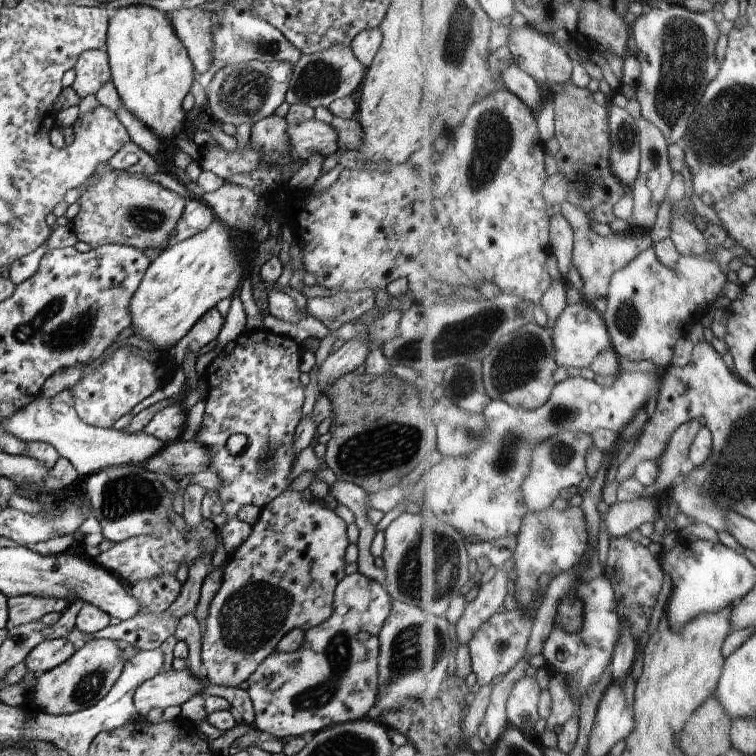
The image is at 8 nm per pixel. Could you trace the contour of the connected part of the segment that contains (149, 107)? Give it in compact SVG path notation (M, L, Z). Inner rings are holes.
M149 6L119 7L110 12L106 46L111 81L126 110L164 142L181 136L187 119L182 102L192 88L193 64L169 18Z

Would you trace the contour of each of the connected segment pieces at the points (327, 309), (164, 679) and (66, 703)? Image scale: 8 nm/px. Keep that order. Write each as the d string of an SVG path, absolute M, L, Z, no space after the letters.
M362 289L310 297L307 298L307 314L320 320L329 330L337 330L346 322L372 310L375 296L375 290Z
M190 668L171 669L143 682L133 696L137 711L145 718L152 708L183 705L210 684L206 678L195 675Z
M92 639L88 641L82 648L79 648L71 655L66 662L59 664L48 672L39 674L35 689L33 690L33 700L37 704L37 708L43 709L44 713L51 715L65 715L94 706L110 692L113 684L120 678L125 667L122 655L124 651L124 645L116 640Z

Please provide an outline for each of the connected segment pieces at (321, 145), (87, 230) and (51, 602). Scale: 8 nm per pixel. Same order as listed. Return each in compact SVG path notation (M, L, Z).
M314 118L301 125L288 125L287 131L291 138L289 149L295 160L307 160L316 153L332 155L339 148L336 129Z
M110 161L97 164L95 173L84 182L80 188L82 195L77 199L80 211L72 220L72 228L80 242L87 242L92 249L108 243L118 243L128 247L144 250L146 247L157 249L167 246L169 238L173 235L177 220L183 215L185 199L177 193L166 189L162 184L149 180L138 168L124 171L114 169Z
M30 595L9 597L7 600L9 628L41 620L50 613L62 613L69 605L67 599L42 598Z

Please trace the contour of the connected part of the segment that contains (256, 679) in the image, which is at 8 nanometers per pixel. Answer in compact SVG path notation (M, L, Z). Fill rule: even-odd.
M359 571L346 575L335 588L333 598L334 612L330 615L328 620L325 620L318 626L309 628L305 631L304 642L301 647L293 653L280 653L278 650L272 652L264 662L260 663L260 666L254 671L254 674L249 676L249 687L245 688L251 698L255 719L252 725L262 732L268 732L272 734L273 738L280 741L286 739L296 738L296 736L302 736L306 732L317 733L319 730L334 726L335 724L342 724L348 721L355 721L367 718L372 715L374 711L374 700L377 699L377 676L379 669L379 632L384 622L388 618L391 611L391 596L387 590L384 589L380 583L366 577Z

